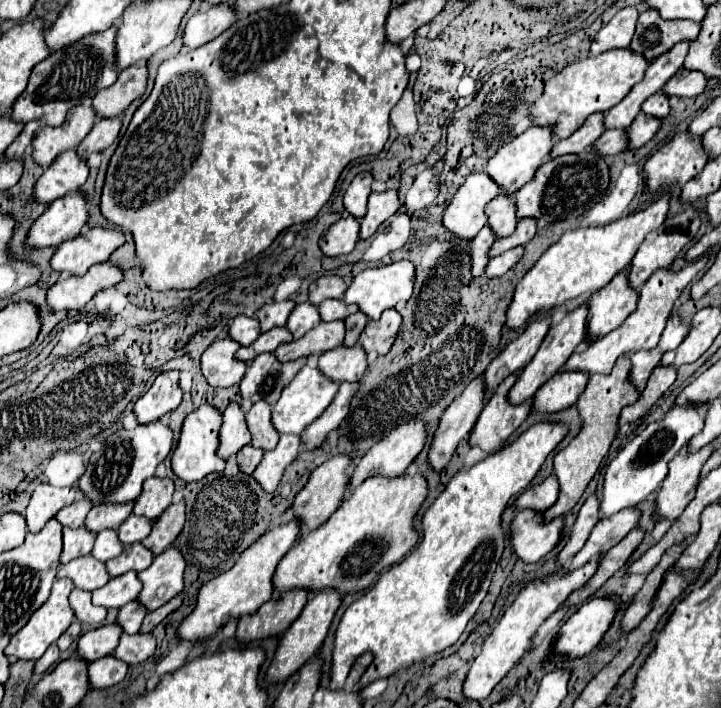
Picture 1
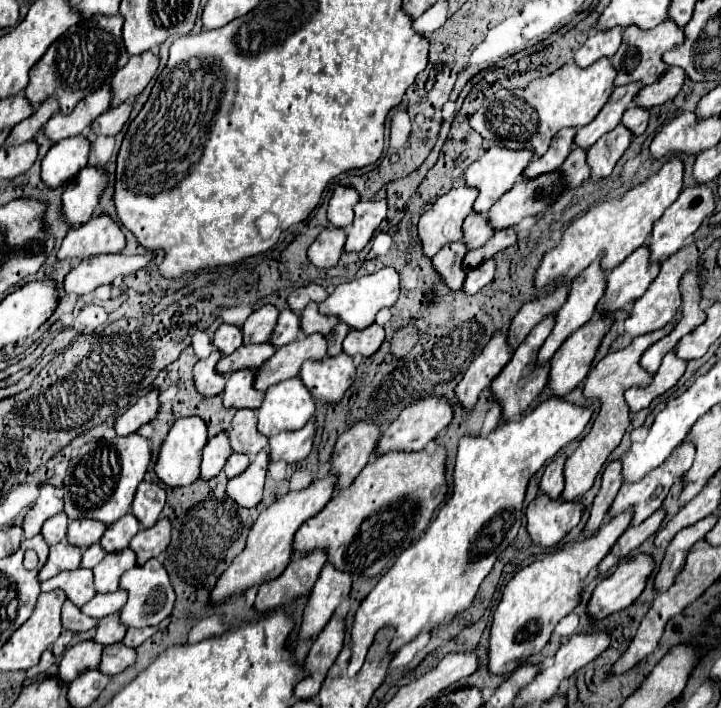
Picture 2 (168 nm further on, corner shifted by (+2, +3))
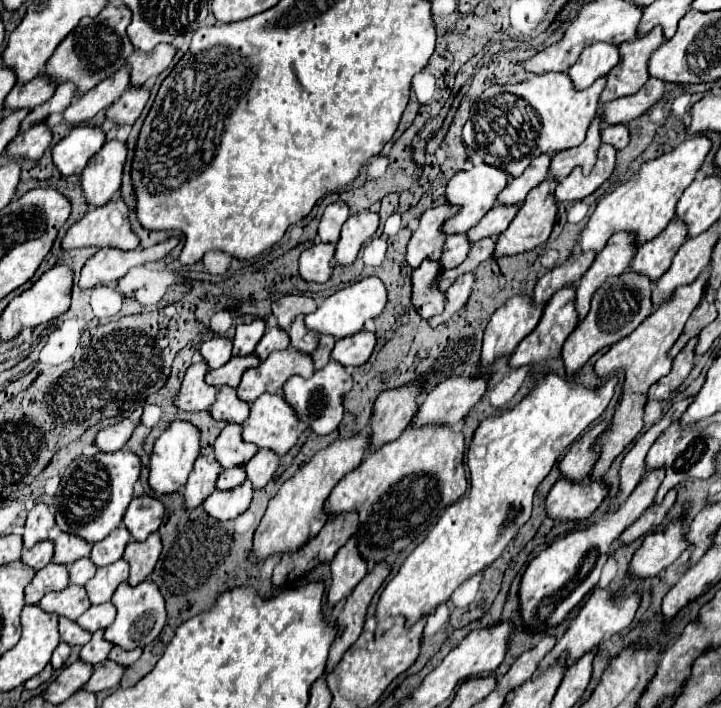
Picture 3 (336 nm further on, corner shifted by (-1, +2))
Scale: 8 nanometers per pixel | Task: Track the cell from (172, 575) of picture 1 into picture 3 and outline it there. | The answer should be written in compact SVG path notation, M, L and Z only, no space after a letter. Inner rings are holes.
M144 580L138 586L130 586L128 582L122 582L122 586L118 586L114 592L112 602L118 608L118 616L112 622L112 626L106 628L104 632L106 640L110 640L112 644L132 650L136 646L150 644L162 632L166 624L166 602L158 584L154 584L152 580Z

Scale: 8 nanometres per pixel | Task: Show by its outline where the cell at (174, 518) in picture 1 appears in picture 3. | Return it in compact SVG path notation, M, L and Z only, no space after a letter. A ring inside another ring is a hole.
M150 534L144 542L130 542L124 552L124 560L130 564L130 582L138 584L142 582L156 566L158 558L162 554L162 540L160 534Z

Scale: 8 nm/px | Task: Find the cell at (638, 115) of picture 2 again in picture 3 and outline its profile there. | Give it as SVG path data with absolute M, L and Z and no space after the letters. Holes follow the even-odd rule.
M610 124L606 130L602 130L602 142L608 142L616 146L616 150L622 150L630 142L630 128L626 124Z

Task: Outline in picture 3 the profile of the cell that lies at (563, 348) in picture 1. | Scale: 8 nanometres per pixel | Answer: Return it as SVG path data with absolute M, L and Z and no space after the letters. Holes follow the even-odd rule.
M616 232L610 236L608 244L596 254L592 266L582 276L582 280L576 286L576 312L578 320L584 320L590 310L590 300L594 292L610 278L618 276L628 270L632 258L634 258L634 244L632 234Z

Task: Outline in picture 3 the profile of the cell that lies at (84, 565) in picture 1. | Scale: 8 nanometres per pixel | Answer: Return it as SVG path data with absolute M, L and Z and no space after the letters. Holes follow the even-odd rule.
M70 584L60 592L48 592L38 604L46 612L56 612L70 620L76 620L90 606L90 600L88 600L84 586Z

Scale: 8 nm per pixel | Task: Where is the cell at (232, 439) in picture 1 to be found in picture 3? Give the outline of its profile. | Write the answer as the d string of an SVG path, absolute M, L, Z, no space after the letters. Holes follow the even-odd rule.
M200 456L194 464L194 472L190 474L186 482L186 506L200 506L214 490L216 490L216 480L220 474L220 464L216 458Z

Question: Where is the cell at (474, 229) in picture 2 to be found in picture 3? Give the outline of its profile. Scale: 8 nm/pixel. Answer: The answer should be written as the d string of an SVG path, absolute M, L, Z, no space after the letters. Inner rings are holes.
M450 234L446 238L446 246L444 246L444 254L442 254L442 268L454 268L460 262L464 262L464 258L470 252L470 240L466 238L466 234Z

